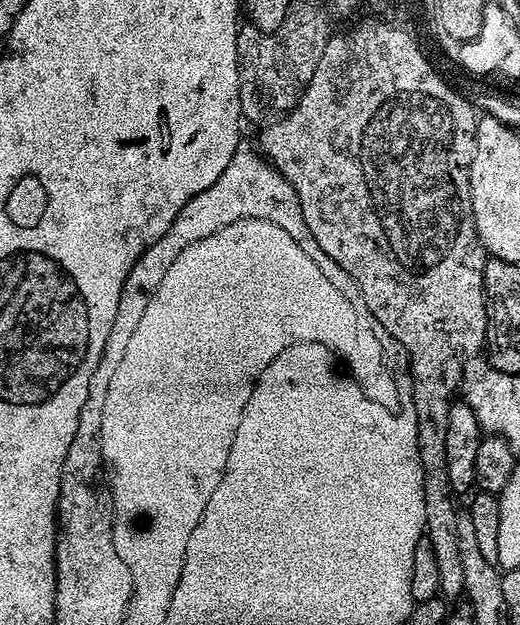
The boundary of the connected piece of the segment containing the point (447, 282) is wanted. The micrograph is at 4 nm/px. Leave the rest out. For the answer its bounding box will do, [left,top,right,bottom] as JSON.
[259,25,489,598]

